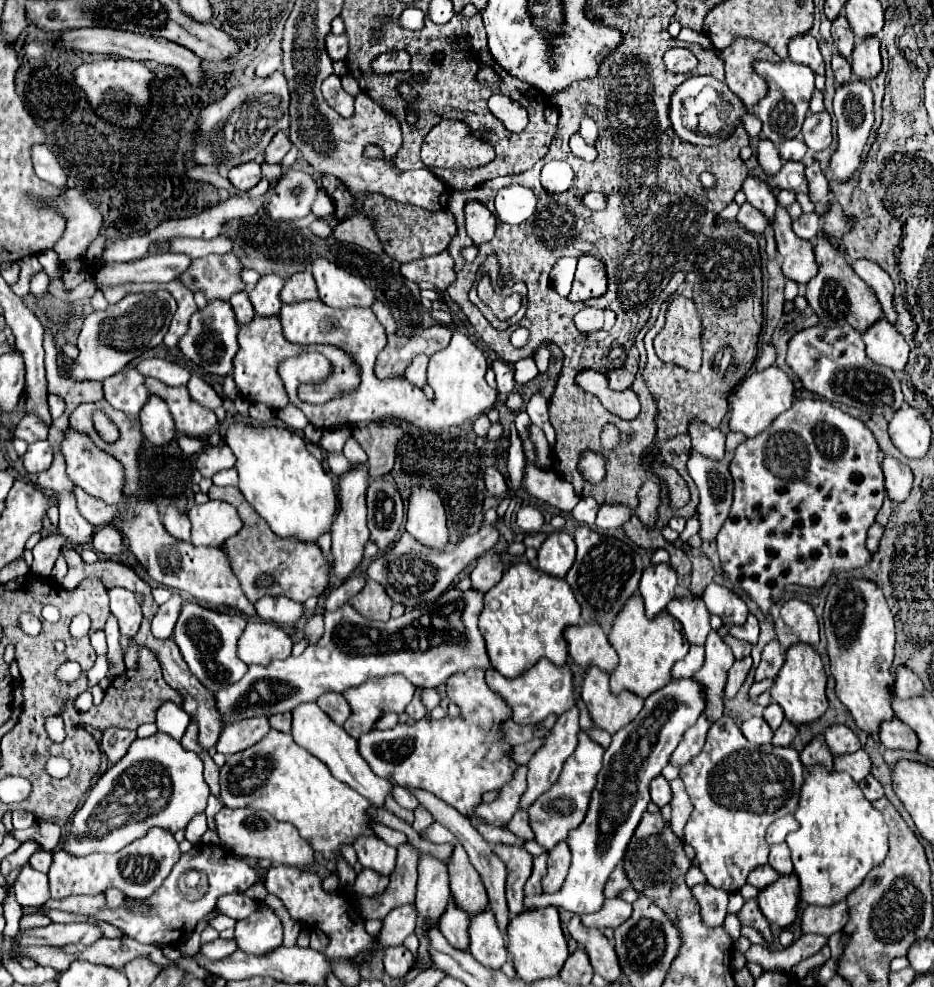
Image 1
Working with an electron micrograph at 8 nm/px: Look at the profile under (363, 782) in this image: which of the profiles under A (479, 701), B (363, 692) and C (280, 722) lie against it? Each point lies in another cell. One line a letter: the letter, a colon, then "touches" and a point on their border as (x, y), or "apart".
A: touches (369, 765)
B: touches (347, 733)
C: touches (290, 722)

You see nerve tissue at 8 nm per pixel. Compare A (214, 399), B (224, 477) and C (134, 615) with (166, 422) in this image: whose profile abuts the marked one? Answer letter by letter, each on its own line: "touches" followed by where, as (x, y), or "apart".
A: apart
B: apart
C: apart

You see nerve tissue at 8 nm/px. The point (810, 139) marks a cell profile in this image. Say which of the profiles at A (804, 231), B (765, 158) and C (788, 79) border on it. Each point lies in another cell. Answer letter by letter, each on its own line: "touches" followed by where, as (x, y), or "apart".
A: apart
B: apart
C: touches (802, 122)

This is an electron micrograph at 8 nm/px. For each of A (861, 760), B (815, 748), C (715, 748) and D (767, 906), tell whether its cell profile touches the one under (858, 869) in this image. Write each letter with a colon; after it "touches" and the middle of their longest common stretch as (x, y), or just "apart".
A: touches (848, 773)
B: touches (821, 764)
C: touches (799, 790)
D: touches (798, 884)

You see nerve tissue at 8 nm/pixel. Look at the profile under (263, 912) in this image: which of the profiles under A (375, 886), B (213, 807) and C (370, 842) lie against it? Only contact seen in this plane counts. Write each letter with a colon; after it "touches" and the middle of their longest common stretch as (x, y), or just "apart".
A: apart
B: apart
C: apart

